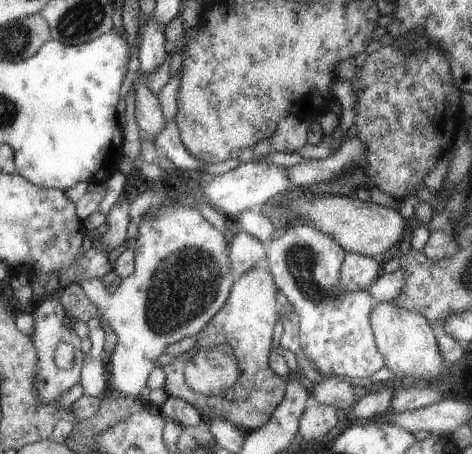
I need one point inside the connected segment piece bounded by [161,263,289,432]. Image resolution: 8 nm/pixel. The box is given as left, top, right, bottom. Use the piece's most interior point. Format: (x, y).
(245, 321)

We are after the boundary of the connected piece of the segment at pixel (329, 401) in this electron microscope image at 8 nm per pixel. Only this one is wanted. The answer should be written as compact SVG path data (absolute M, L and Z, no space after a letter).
M327 375L321 378L311 390L311 400L322 405L331 405L334 409L350 409L357 400L353 394L353 387L335 375Z

